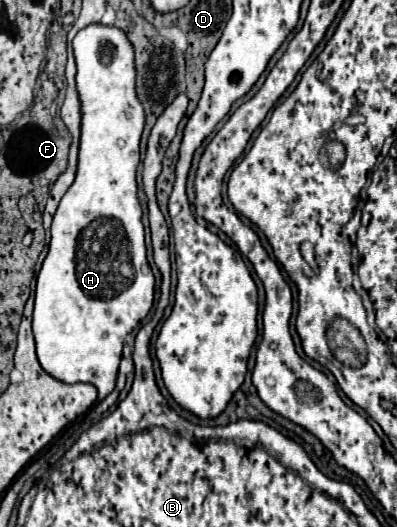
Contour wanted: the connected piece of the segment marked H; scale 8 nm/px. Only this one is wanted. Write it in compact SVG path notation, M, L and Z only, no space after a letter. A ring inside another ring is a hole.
M88 25L82 31L76 33L72 41L72 51L76 57L76 89L80 97L80 147L78 147L78 167L76 167L76 179L72 187L66 191L62 197L58 211L52 219L52 241L48 245L48 255L42 263L42 269L36 277L36 299L34 299L34 339L36 339L36 357L42 365L42 369L52 375L58 381L64 383L92 383L98 389L98 401L102 401L106 395L114 391L116 385L116 375L118 375L118 365L122 357L122 345L124 337L148 315L152 303L154 303L154 275L150 271L150 265L146 261L146 247L144 247L144 225L142 225L142 207L138 203L138 187L136 187L136 167L140 163L140 137L144 129L144 109L140 101L136 99L136 69L134 69L134 49L126 37L124 31L116 27L104 27L104 25Z

